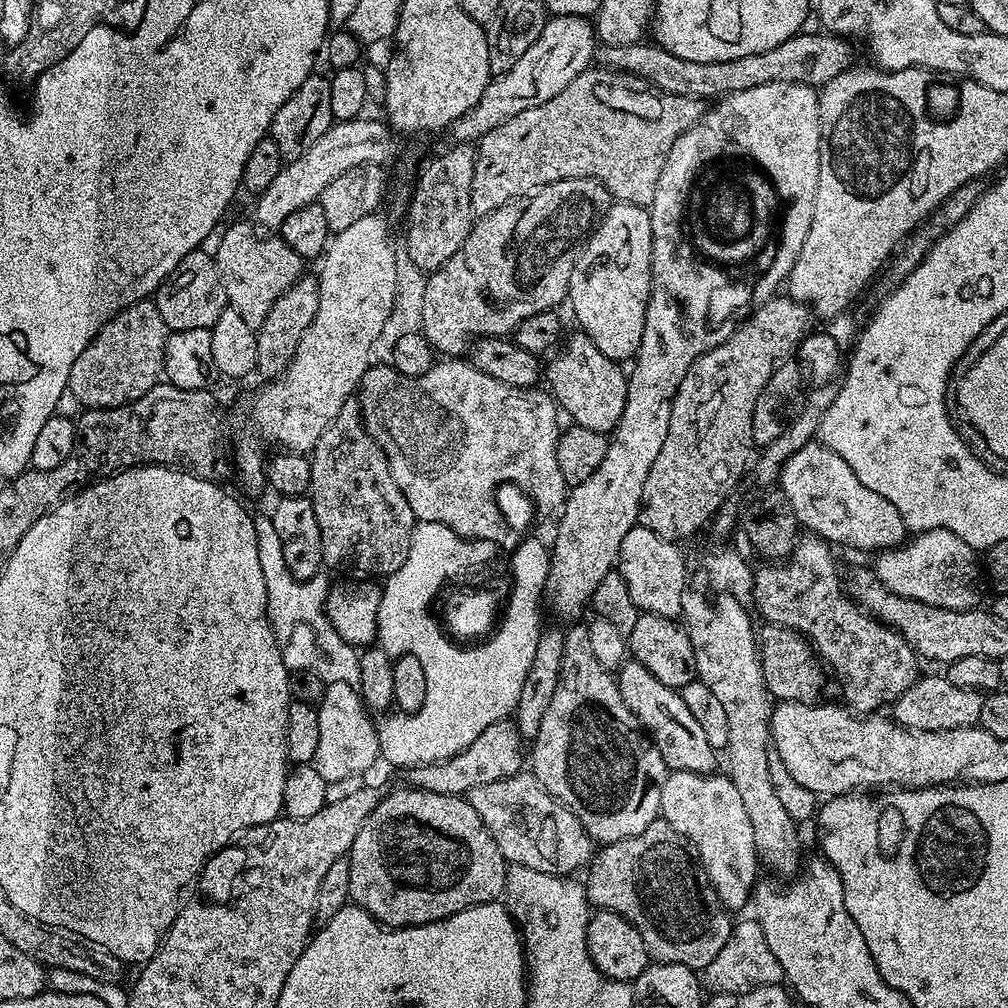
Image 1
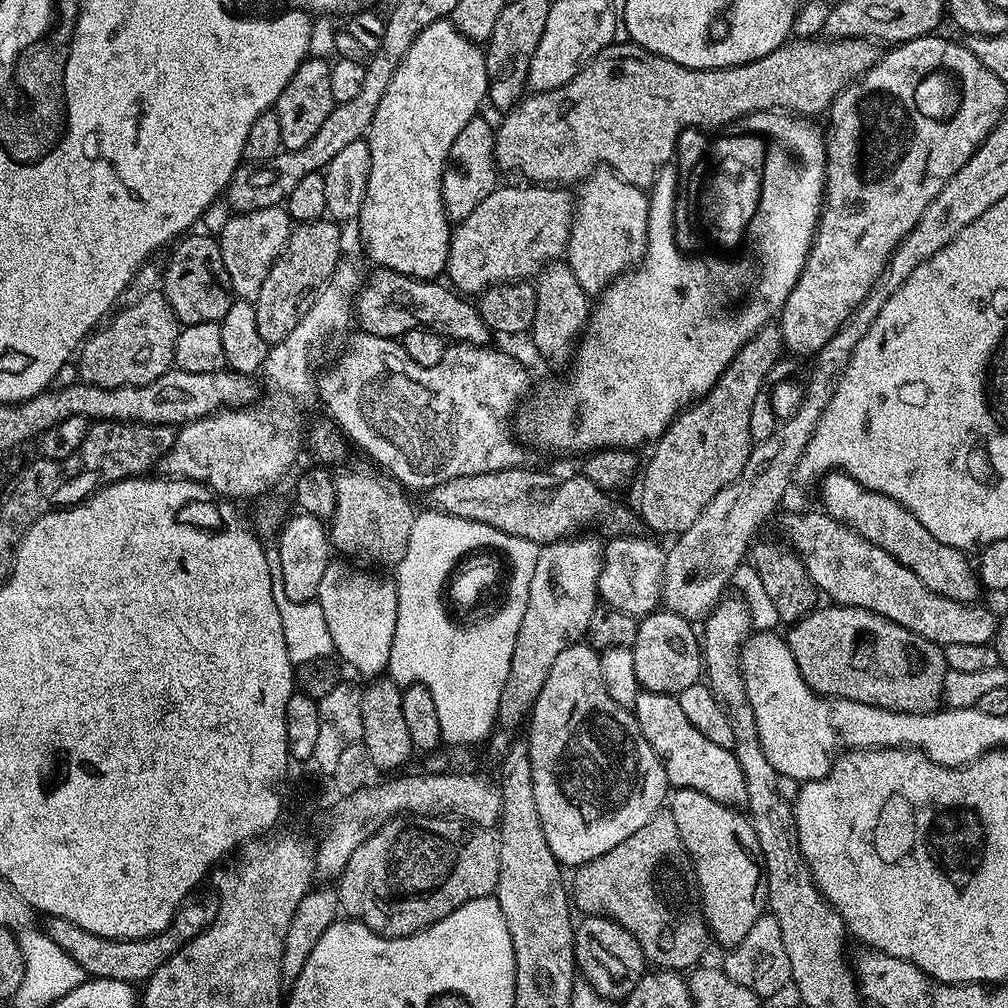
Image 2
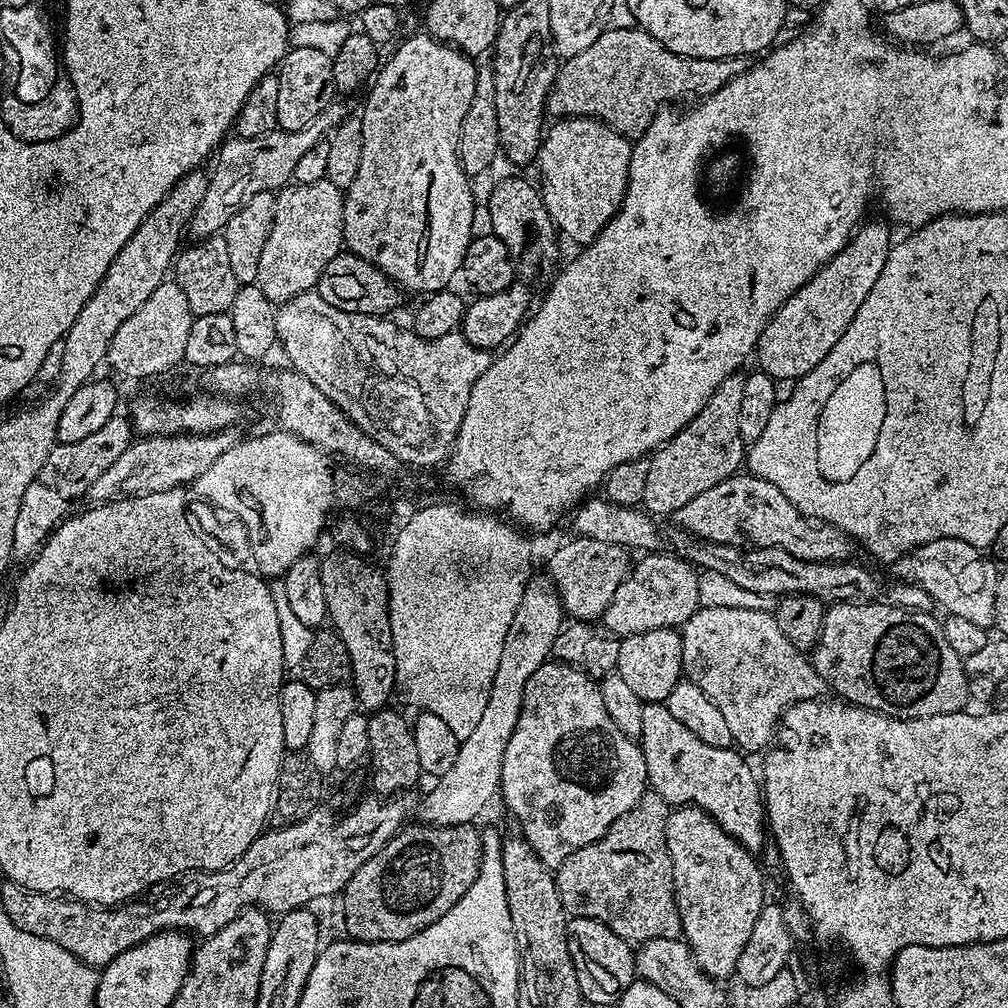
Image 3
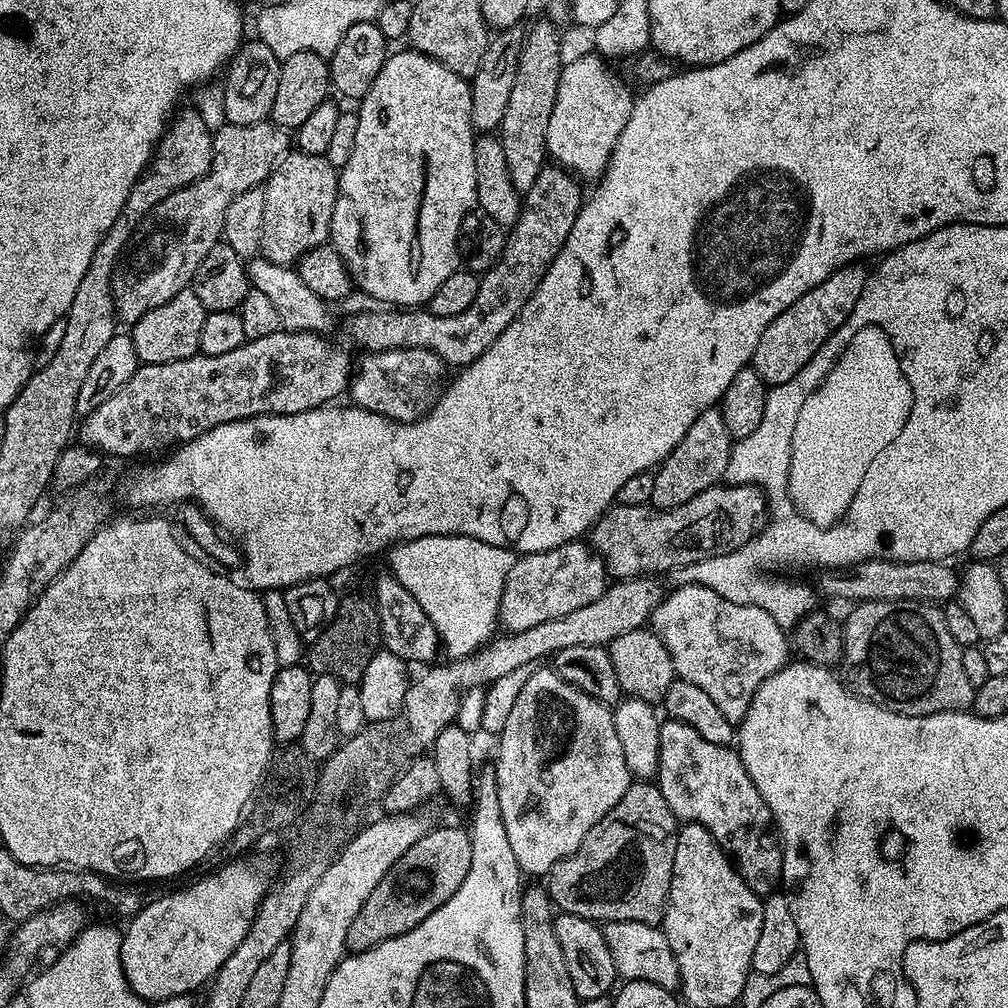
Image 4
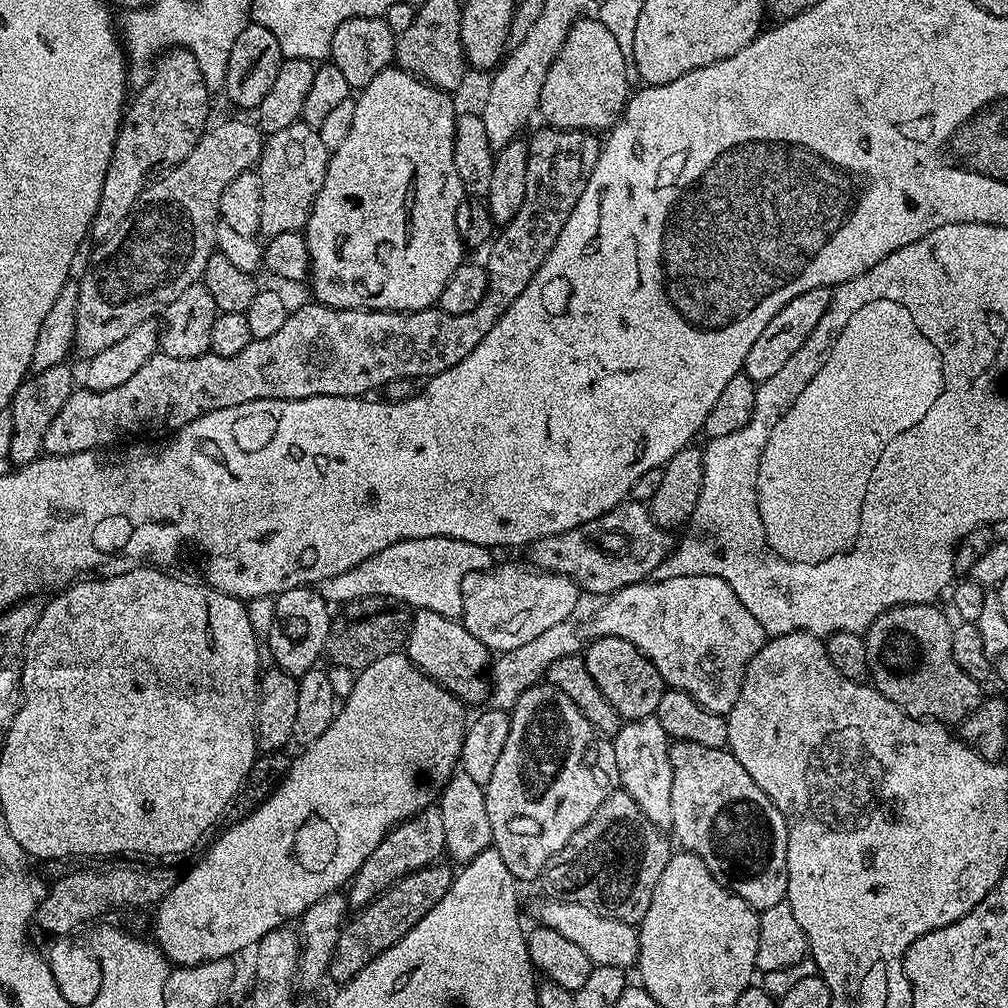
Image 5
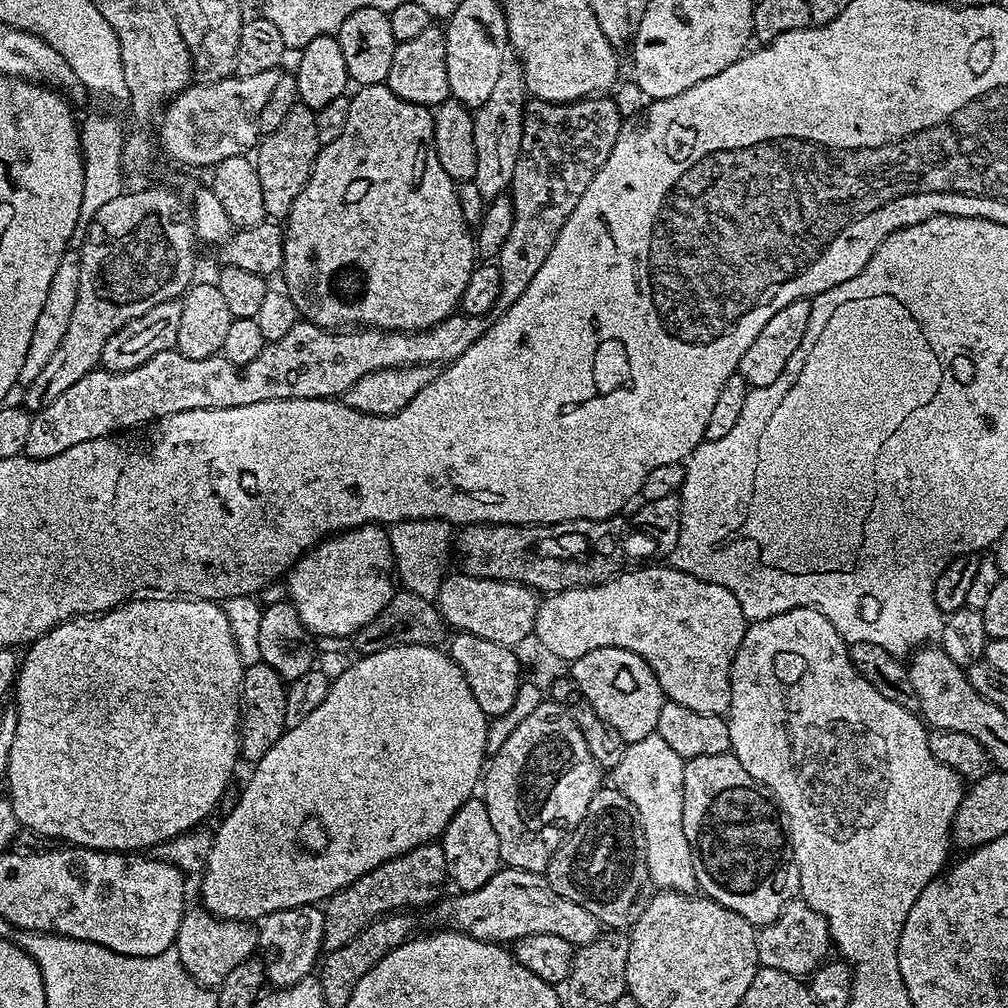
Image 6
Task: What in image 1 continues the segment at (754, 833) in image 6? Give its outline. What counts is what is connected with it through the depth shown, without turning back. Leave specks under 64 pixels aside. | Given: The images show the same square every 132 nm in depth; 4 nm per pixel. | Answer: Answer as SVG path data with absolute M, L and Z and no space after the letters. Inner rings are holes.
M628 658L620 665L616 676L616 685L620 688L622 702L638 718L640 727L652 738L656 749L662 754L669 769L673 772L711 773L716 764L717 749L710 746L705 732L698 727L698 721L690 715L686 702L682 702L679 691L670 686L662 686L642 662Z

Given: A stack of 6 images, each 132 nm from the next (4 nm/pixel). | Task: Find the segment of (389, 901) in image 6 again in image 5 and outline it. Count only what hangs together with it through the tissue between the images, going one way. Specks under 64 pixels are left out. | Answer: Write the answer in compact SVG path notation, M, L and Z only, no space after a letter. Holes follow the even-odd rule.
M429 806L409 820L403 820L391 832L387 832L374 846L374 854L362 862L346 888L346 899L353 909L365 908L370 901L378 898L394 882L398 882L408 872L437 863L445 855L446 830L442 830L442 814L439 807Z

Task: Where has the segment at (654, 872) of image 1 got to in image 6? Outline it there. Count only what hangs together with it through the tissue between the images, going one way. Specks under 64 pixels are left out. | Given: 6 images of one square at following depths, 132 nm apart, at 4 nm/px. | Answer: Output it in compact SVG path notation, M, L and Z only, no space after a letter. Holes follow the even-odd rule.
M601 786L590 798L582 822L550 858L546 873L550 886L578 902L608 930L628 930L638 922L650 899L646 862L646 838L642 834L636 807L614 786Z

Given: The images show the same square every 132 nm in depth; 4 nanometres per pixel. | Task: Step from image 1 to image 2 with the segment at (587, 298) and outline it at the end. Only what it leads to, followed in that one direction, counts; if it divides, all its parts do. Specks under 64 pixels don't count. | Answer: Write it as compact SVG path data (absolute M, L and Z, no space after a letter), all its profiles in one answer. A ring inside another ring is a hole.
M603 166L589 172L577 188L580 189L574 192L574 223L568 239L566 262L584 292L599 294L606 285L635 268L644 257L648 245L648 192Z

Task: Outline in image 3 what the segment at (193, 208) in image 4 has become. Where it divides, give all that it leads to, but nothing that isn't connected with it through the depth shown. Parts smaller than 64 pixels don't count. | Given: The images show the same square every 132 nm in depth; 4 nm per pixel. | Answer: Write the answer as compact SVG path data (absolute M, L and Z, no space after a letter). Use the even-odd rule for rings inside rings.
M273 130L267 136L258 136L254 140L228 138L215 153L216 169L211 169L208 189L202 202L192 213L190 232L196 238L207 238L223 233L224 227L250 198L259 192L275 193L285 187L294 177L294 166L314 147L314 140L307 131L281 132Z

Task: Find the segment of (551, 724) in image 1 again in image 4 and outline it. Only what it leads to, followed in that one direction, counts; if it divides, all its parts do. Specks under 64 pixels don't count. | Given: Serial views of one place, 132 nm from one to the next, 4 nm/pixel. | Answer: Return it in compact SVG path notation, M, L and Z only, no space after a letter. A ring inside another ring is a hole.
M537 667L537 672L529 671L524 685L516 692L512 705L507 705L507 716L504 727L499 729L500 749L496 752L496 785L498 786L498 806L502 810L502 826L506 826L506 839L510 842L510 850L514 850L514 858L518 858L518 866L521 873L532 876L547 877L549 870L554 867L562 858L574 854L578 846L582 846L582 838L590 834L593 828L604 815L626 794L628 787L634 783L632 771L626 766L626 757L622 754L622 742L618 742L618 730L614 730L613 709L604 704L601 700L595 700L590 694L582 689L575 688L570 682L566 682L558 673L553 672L551 667Z

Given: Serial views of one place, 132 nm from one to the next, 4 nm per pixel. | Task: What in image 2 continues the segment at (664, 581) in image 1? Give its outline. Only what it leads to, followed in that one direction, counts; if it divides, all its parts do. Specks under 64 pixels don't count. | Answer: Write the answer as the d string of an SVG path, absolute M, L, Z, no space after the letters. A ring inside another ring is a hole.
M626 534L619 536L617 538L609 539L609 544L605 543L602 548L602 563L600 565L600 577L598 578L598 582L596 583L596 590L599 596L599 599L603 601L607 607L617 608L618 610L622 610L626 614L630 614L631 616L635 616L637 618L643 618L649 616L652 612L657 611L661 607L662 604L662 593L664 590L664 562L666 559L665 549L662 547L659 548L658 545L655 544L652 540L643 540L642 537L636 536L637 534Z

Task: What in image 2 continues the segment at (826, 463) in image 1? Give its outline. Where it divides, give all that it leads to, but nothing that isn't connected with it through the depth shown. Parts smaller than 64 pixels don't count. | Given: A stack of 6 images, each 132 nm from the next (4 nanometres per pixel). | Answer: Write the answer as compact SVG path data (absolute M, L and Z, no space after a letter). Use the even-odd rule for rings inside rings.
M842 471L827 473L819 481L818 487L820 487L819 507L823 511L836 519L839 524L845 524L848 528L853 528L859 536L866 538L874 546L886 550L886 554L890 554L898 562L902 562L902 566L906 566L906 570L918 574L918 578L927 588L942 594L946 598L954 598L963 604L971 604L981 599L982 585L973 561L971 564L964 557L967 555L961 549L946 546L946 542L938 542L938 538L934 538L934 534L930 534L930 530L926 530L922 526L922 522L918 522L918 518L914 518L914 514L910 514L910 510L906 510L898 502L894 502L894 498L862 486L849 473Z

